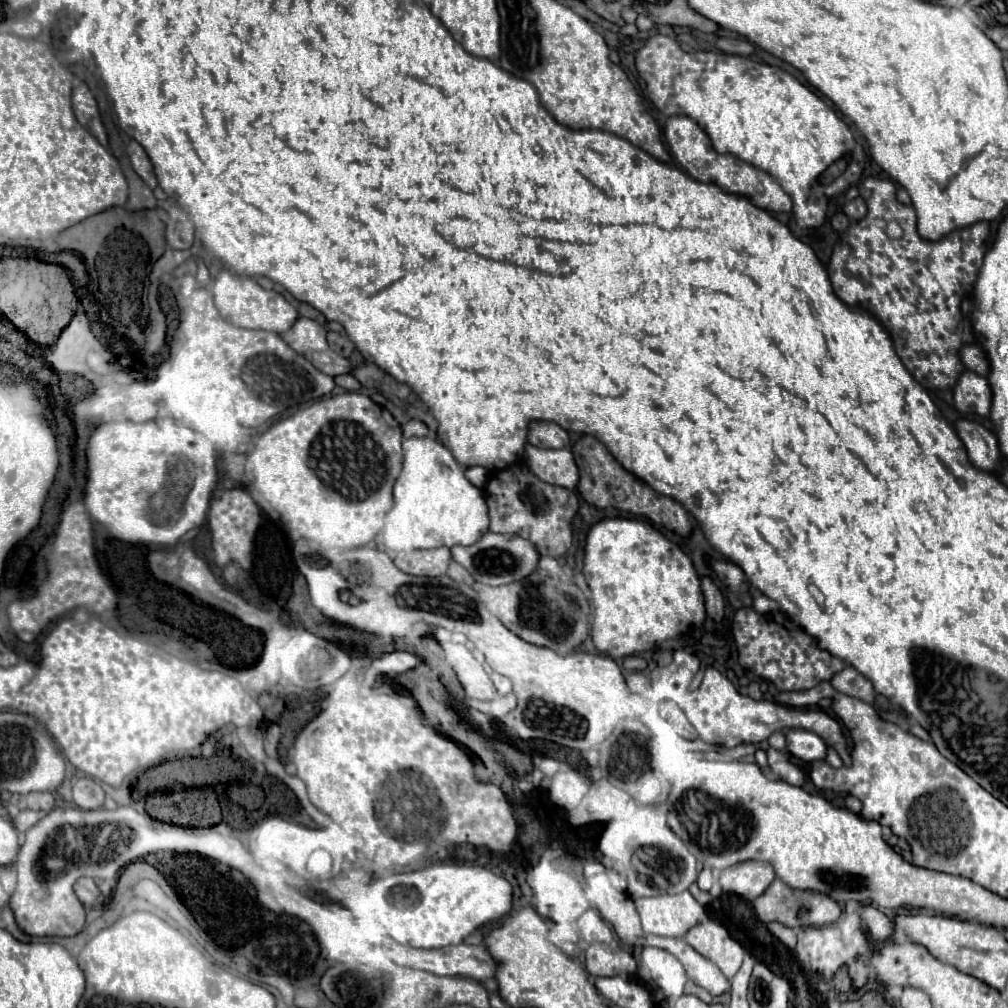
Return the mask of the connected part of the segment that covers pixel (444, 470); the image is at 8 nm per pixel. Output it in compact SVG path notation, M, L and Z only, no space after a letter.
M409 437L403 441L403 471L395 481L393 499L393 509L385 515L381 531L381 543L389 553L437 545L473 545L477 537L489 531L483 491L467 481L451 449L437 439Z

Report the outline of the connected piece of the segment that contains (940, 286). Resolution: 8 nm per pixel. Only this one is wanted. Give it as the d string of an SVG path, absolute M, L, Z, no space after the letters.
M869 177L859 185L859 193L867 203L867 215L845 231L833 250L827 267L833 289L837 297L841 297L841 301L865 309L883 323L883 327L889 331L893 339L899 359L923 387L927 389L951 387L963 369L959 359L959 347L975 341L971 333L971 323L961 313L961 299L965 297L963 293L969 293L967 289L973 285L981 269L981 261L985 255L985 241L989 235L989 223L987 221L973 223L961 229L961 235L949 233L941 241L933 242L922 239L918 234L913 207L907 207L897 201L895 185L889 179Z

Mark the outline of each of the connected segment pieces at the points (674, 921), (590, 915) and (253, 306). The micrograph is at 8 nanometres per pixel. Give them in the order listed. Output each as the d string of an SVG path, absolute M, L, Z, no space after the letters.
M689 891L677 895L643 897L635 903L645 933L663 937L683 937L689 927L705 917L705 909Z
M589 909L587 913L583 913L577 925L579 925L583 941L587 941L587 943L597 943L597 941L611 943L611 939L613 939L611 927L601 919L601 915L595 909Z
M221 269L215 275L213 301L223 319L227 319L229 323L233 323L237 327L245 327L245 329L263 329L263 331L283 333L299 317L297 309L283 295L279 295L275 291L265 291L259 283L255 283L255 279L237 277L227 269Z

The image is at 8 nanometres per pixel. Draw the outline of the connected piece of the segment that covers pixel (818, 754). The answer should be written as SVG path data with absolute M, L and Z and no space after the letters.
M789 729L787 731L787 751L801 761L819 761L827 755L827 745L819 735L805 729Z

